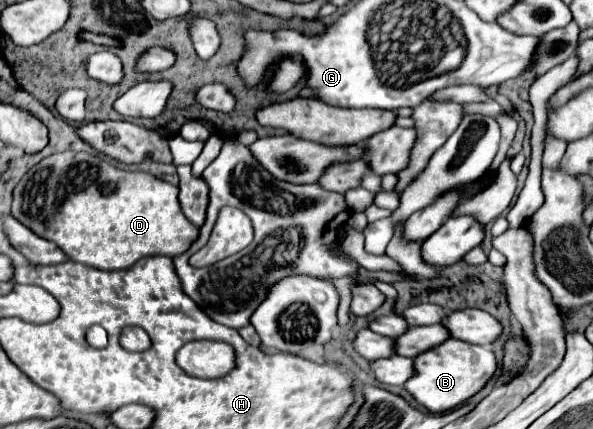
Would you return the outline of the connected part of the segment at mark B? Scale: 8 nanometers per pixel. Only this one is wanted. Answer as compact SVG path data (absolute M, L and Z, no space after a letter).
M448 338L442 344L418 354L414 360L414 374L404 388L418 404L430 412L446 412L472 398L496 372L496 358L488 346L474 346L462 340Z

